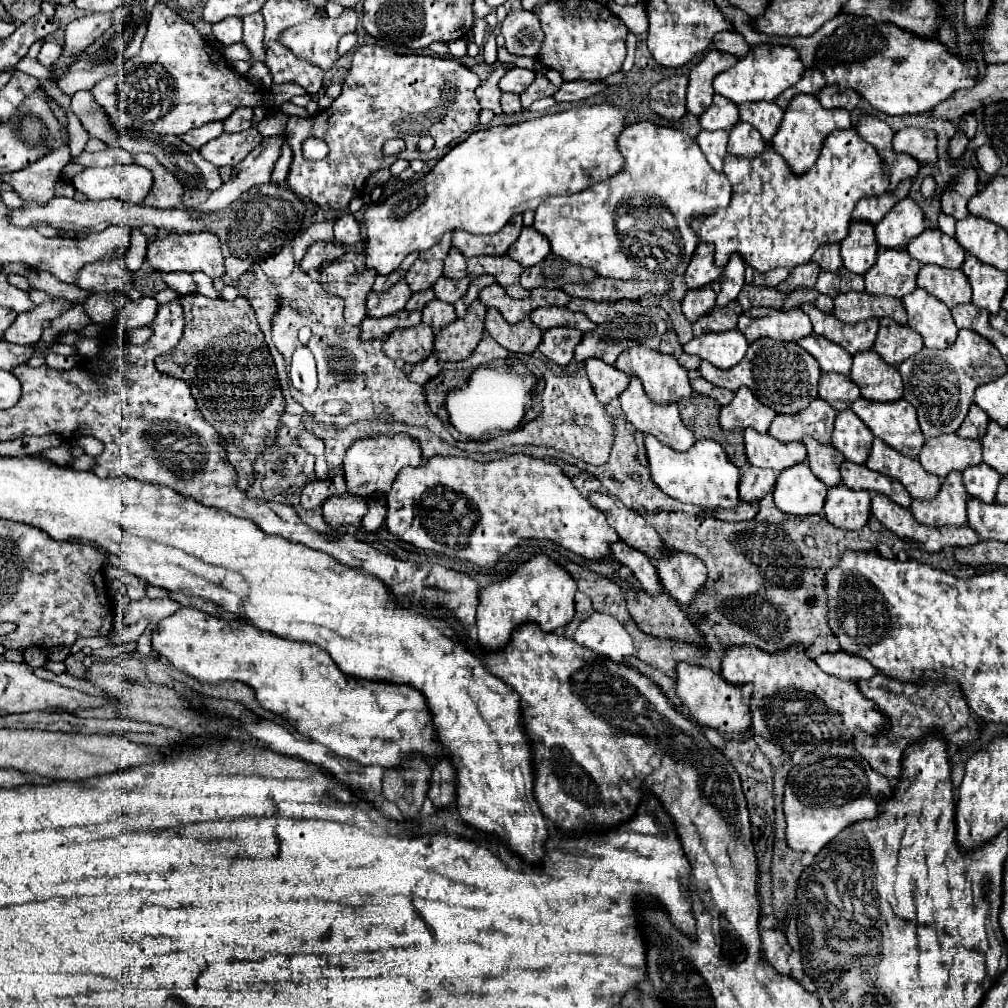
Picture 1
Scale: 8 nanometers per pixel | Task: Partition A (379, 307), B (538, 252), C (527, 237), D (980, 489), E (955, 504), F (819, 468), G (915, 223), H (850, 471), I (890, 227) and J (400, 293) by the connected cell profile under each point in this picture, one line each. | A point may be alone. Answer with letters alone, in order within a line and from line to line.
A J
B C
D
E
F
G I
H

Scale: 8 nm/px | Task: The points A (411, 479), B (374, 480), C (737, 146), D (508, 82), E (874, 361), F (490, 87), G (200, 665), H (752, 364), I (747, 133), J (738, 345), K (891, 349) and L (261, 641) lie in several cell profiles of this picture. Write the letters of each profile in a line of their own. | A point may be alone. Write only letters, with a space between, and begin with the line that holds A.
A
B
C I
D
E
F
G L
H
J
K

